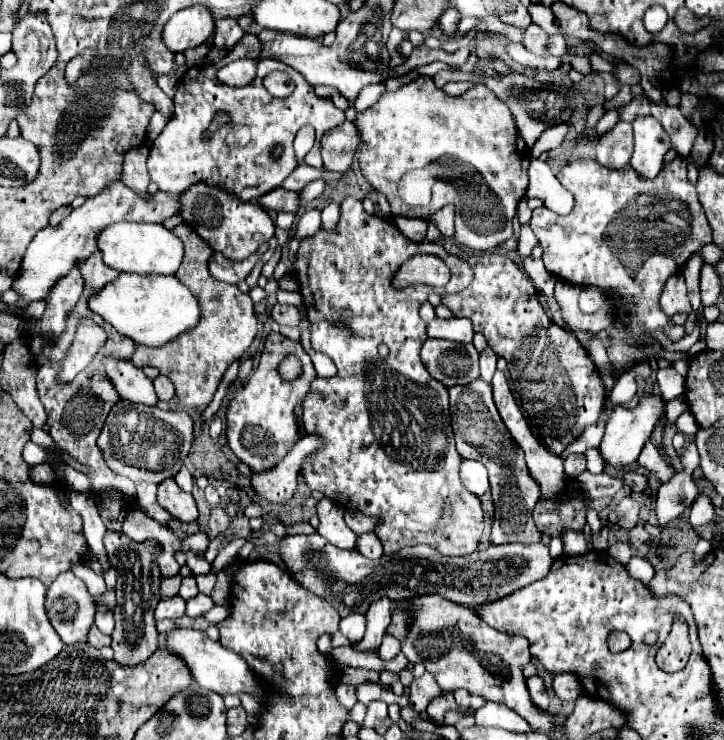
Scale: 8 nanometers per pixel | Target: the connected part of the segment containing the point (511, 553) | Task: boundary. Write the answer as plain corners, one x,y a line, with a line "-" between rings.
293,534
281,540
279,554
289,574
307,590
327,600
339,614
365,614
367,608
387,596
391,602
417,598
423,594
441,594
447,600
483,606
513,594
515,590
543,580
551,568
549,548
545,544
503,544
481,546
477,552
461,558
449,558
429,546
411,546
395,554
369,560
357,550
341,550
321,534

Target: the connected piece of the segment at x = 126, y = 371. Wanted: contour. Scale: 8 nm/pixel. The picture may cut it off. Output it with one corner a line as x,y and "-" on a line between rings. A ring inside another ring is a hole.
107,356
103,358
103,368
121,398
127,398
129,402
135,402
135,404
147,404
147,406
157,404
153,380
149,380
129,360
117,360

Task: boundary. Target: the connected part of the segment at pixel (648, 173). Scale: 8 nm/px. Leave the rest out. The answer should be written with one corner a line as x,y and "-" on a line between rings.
645,116
633,122
635,152
631,158
631,168
635,168
645,178
655,178
665,164
667,152
673,148
671,138
659,124
657,118

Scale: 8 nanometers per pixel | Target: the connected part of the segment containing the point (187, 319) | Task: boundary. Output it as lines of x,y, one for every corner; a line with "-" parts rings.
119,274
99,292
91,294
87,308
109,322
121,336
143,346
163,346
199,322
199,302
175,276

